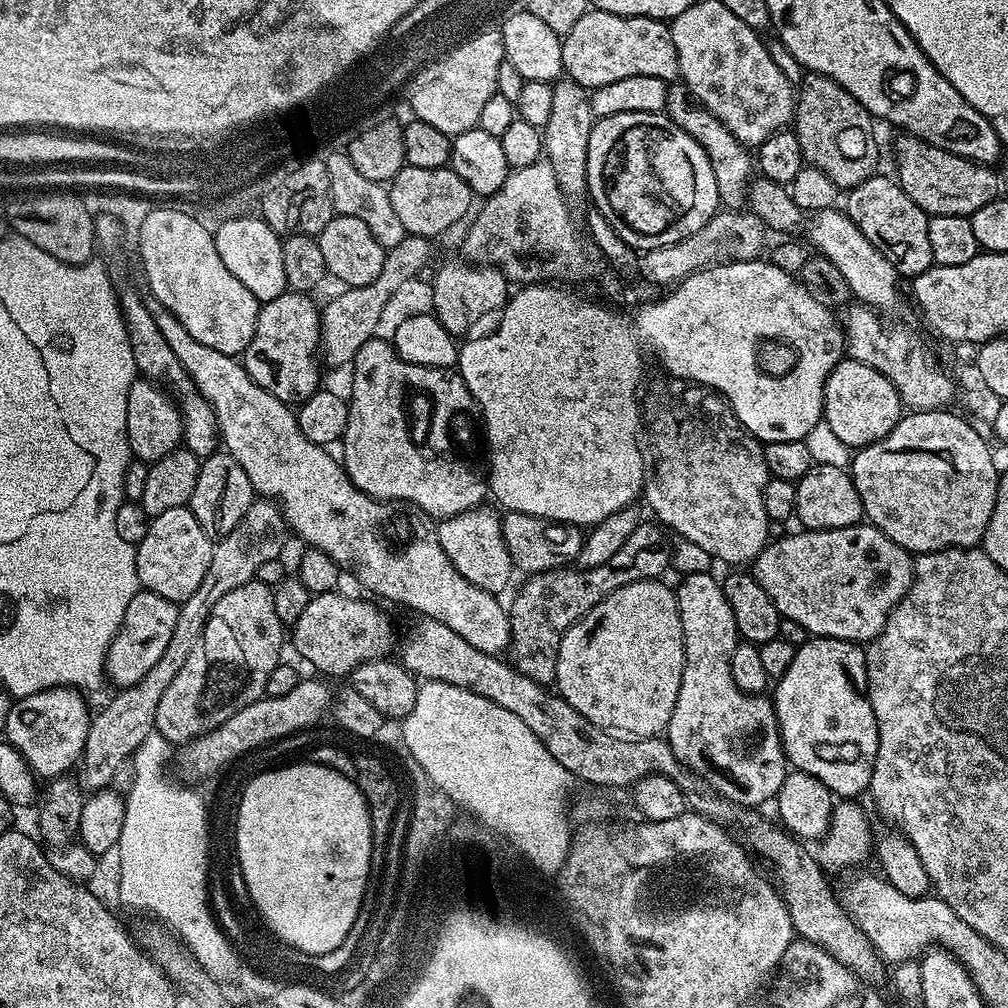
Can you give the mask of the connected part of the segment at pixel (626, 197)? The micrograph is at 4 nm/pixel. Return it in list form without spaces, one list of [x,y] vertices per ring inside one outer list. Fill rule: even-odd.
[[[664,112],[599,117],[592,125],[588,154],[587,195],[634,249],[680,244],[721,211],[718,182],[706,150]]]

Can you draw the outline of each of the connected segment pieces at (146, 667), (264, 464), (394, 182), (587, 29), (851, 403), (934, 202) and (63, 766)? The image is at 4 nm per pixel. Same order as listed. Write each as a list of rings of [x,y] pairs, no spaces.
[[[141,590],[134,598],[130,598],[130,606],[126,606],[126,614],[120,623],[116,637],[112,639],[112,648],[108,652],[106,665],[107,675],[117,685],[117,689],[129,688],[146,678],[147,672],[154,667],[154,662],[162,658],[166,646],[170,643],[170,634],[174,634],[174,622],[178,622],[179,607],[173,601],[162,598],[158,594]]]
[[[149,299],[147,305],[154,322],[158,322],[158,330],[162,330],[162,338],[166,338],[166,346],[174,350],[174,358],[178,358],[196,389],[208,399],[209,406],[214,410],[223,447],[245,470],[254,492],[280,505],[289,529],[295,535],[297,532],[305,540],[305,545],[319,548],[345,573],[352,572],[353,578],[362,587],[373,592],[373,597],[381,596],[384,600],[405,604],[420,616],[428,616],[450,626],[450,630],[454,630],[454,634],[462,634],[462,638],[466,638],[474,650],[482,650],[491,656],[500,656],[509,651],[512,621],[505,605],[503,608],[493,593],[466,582],[466,578],[458,574],[450,558],[446,558],[446,550],[442,550],[436,536],[436,524],[425,512],[407,502],[376,500],[358,490],[345,472],[343,463],[337,457],[335,460],[327,447],[310,442],[310,438],[306,438],[298,426],[295,411],[285,401],[255,384],[237,357],[210,350],[210,346],[202,346],[198,338],[190,338],[186,326],[182,326],[176,315],[157,300]]]
[[[405,166],[390,181],[388,193],[405,233],[429,238],[437,238],[447,228],[454,227],[464,215],[467,217],[468,207],[474,201],[474,193],[470,191],[468,184],[462,182],[462,178],[458,178],[458,174],[448,166],[434,170]]]
[[[592,8],[562,36],[560,45],[567,79],[580,84],[585,90],[639,76],[672,82],[680,74],[678,50],[674,50],[671,27],[665,21],[649,16],[619,16]]]
[[[841,359],[839,364],[834,366],[834,370],[828,375],[828,381],[824,383],[824,415],[823,423],[828,423],[828,428],[844,444],[849,444],[852,450],[865,448],[867,444],[878,442],[884,436],[894,430],[894,426],[900,421],[902,415],[902,405],[898,390],[883,376],[878,374],[870,366],[866,366],[857,360]]]
[[[900,134],[892,144],[892,152],[896,155],[895,179],[902,190],[914,198],[914,202],[929,217],[942,214],[958,214],[972,217],[986,202],[997,199],[1001,195],[1000,180],[996,177],[996,168],[987,164],[975,164],[961,156],[950,154],[938,146],[928,144],[916,136]]]
[[[47,688],[38,694],[21,696],[9,707],[3,739],[23,754],[37,777],[63,776],[79,765],[90,723],[90,711],[83,698],[74,688]]]

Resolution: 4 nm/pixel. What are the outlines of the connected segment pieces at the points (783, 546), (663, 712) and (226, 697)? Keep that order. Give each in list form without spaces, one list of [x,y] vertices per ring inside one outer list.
[[[861,522],[845,528],[799,531],[773,539],[756,555],[750,571],[758,586],[770,594],[783,619],[806,626],[813,637],[833,636],[835,640],[853,642],[875,640],[886,626],[893,608],[912,585],[913,557],[886,533],[878,531],[871,522]]]
[[[659,579],[639,580],[614,590],[589,612],[566,634],[558,650],[555,687],[558,694],[582,718],[594,726],[623,734],[628,738],[656,738],[667,729],[678,702],[678,690],[682,686],[684,673],[684,635],[682,618],[678,614],[678,602],[671,587],[660,584]]]
[[[260,580],[246,582],[246,586],[238,586],[238,590],[230,590],[218,601],[218,606],[210,610],[210,618],[204,627],[198,646],[190,650],[190,658],[186,658],[186,666],[178,670],[174,682],[166,686],[166,694],[162,694],[162,702],[158,702],[155,731],[159,739],[167,740],[169,745],[183,746],[198,736],[204,736],[214,730],[226,718],[238,714],[246,706],[261,699],[266,693],[266,682],[270,682],[270,673],[274,666],[282,662],[280,647],[286,644],[286,626],[278,618],[274,610],[272,588]]]

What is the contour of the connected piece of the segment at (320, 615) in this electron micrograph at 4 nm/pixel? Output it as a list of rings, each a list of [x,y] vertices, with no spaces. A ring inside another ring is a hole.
[[[331,591],[320,595],[313,595],[309,599],[306,610],[302,610],[302,616],[291,629],[290,640],[296,643],[296,652],[304,660],[309,660],[314,667],[325,677],[344,676],[347,677],[358,666],[362,666],[371,660],[378,660],[389,655],[393,651],[398,640],[398,632],[392,629],[392,620],[380,608],[371,604],[373,601],[359,600],[356,596],[339,596],[339,591]]]

